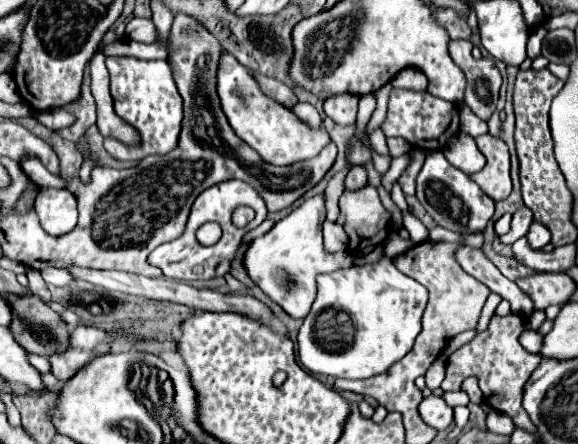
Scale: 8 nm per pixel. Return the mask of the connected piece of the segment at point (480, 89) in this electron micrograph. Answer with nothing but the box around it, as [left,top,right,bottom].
[449,40,501,120]

